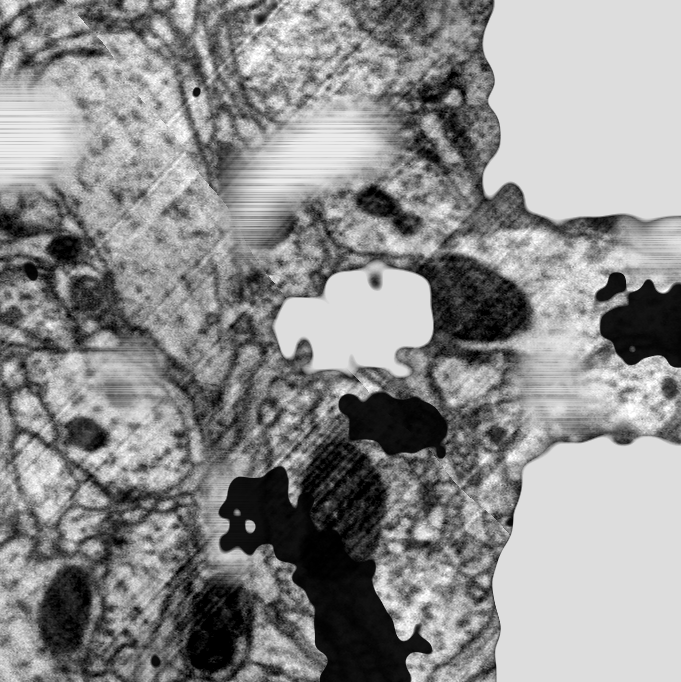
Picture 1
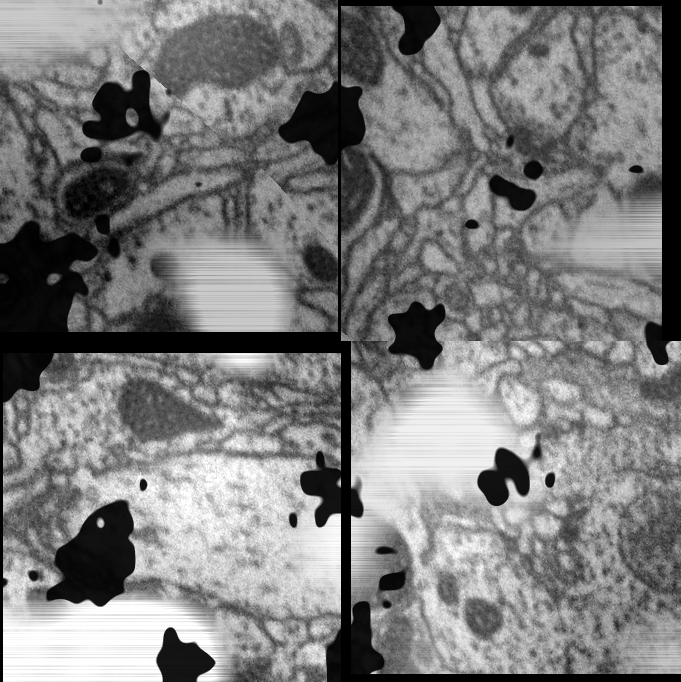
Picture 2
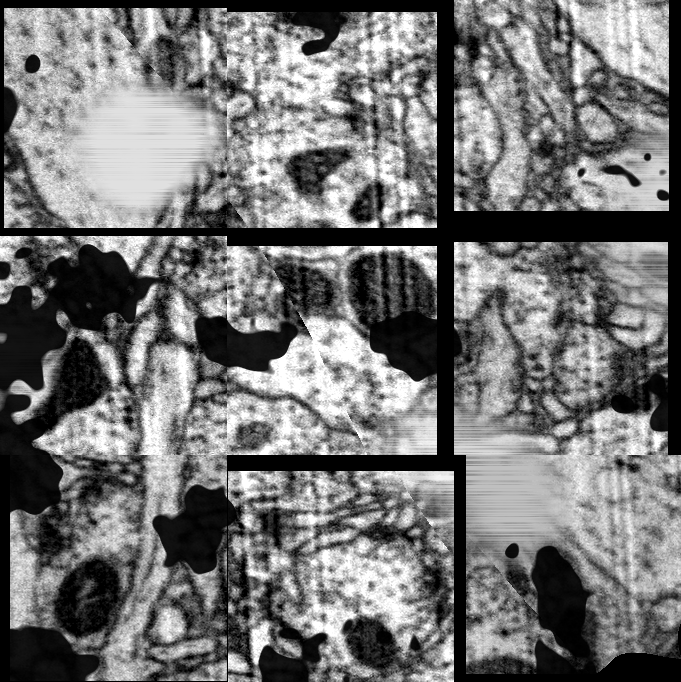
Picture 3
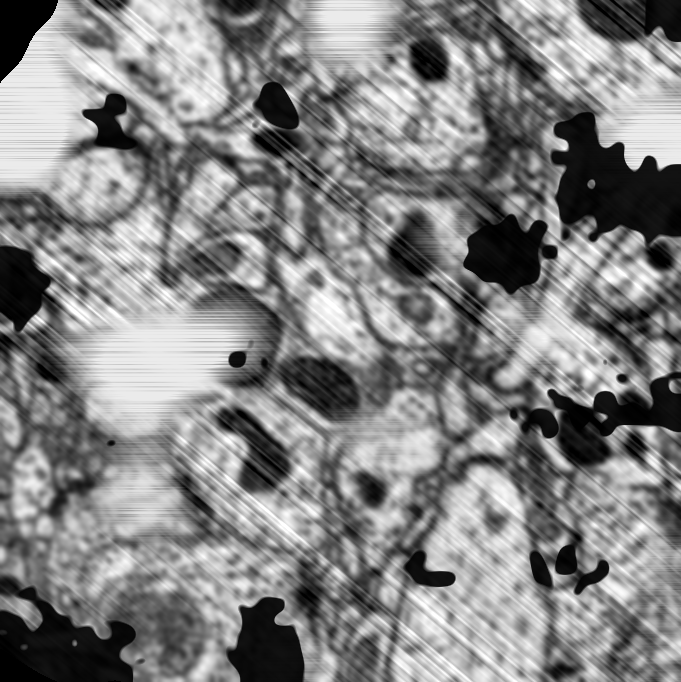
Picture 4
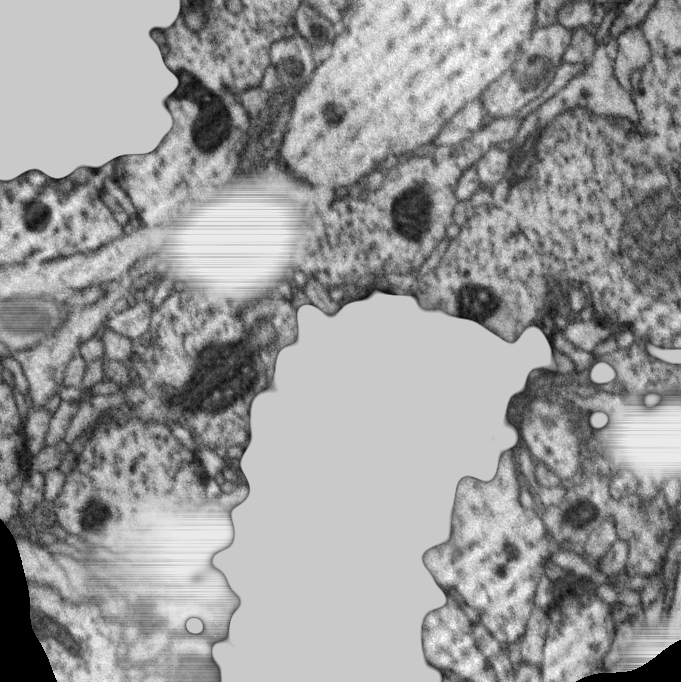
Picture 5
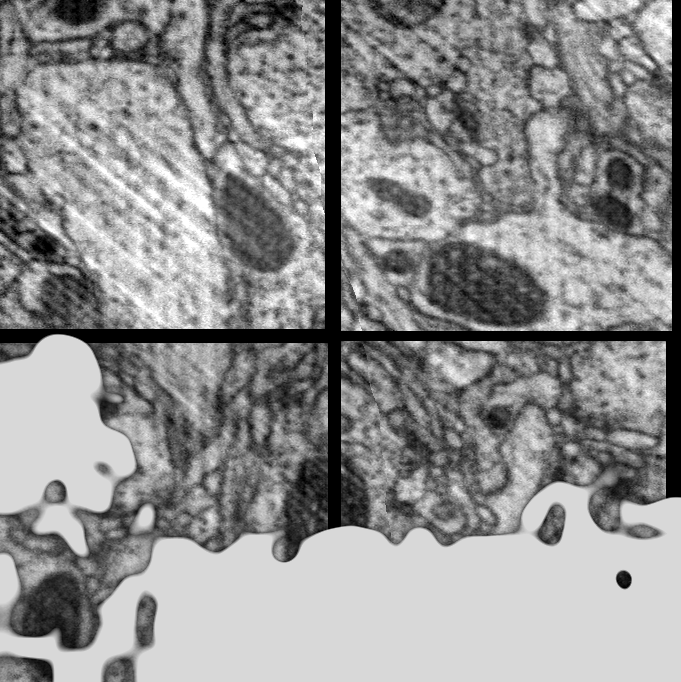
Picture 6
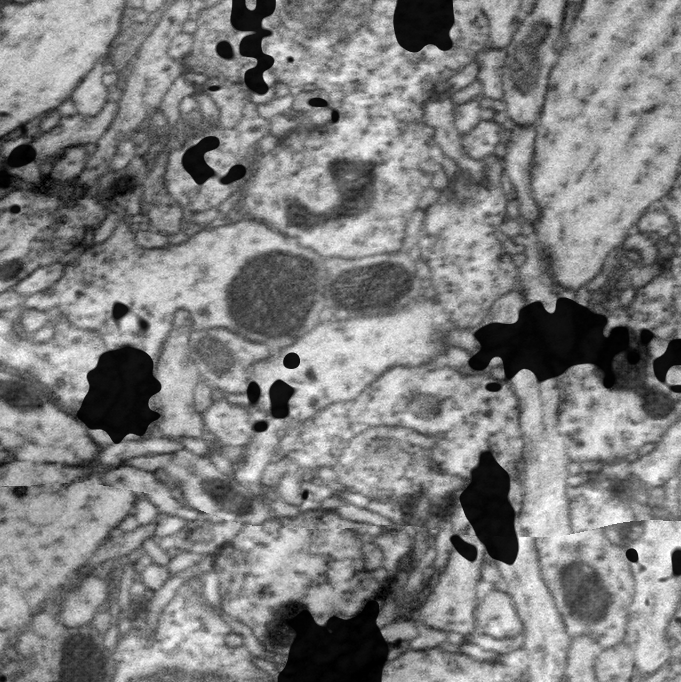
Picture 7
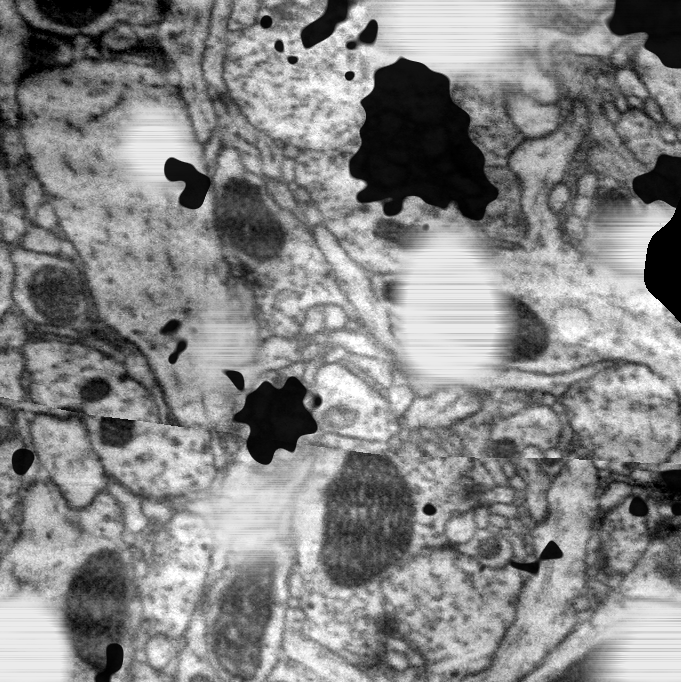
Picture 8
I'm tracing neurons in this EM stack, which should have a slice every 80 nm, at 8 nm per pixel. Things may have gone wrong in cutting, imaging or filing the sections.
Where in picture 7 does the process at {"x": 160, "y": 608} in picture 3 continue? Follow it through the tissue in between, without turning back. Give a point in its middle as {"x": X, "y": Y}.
{"x": 498, "y": 615}

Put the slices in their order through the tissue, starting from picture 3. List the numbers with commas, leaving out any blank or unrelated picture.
3, 7, 4, 5, 2, 1, 6, 8

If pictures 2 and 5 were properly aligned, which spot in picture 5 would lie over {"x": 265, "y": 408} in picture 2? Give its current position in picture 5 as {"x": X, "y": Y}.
{"x": 503, "y": 146}

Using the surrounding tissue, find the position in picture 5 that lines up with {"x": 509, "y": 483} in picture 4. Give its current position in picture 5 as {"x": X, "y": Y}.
{"x": 298, "y": 125}

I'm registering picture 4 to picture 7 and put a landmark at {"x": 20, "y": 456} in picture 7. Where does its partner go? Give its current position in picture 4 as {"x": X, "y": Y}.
{"x": 86, "y": 90}

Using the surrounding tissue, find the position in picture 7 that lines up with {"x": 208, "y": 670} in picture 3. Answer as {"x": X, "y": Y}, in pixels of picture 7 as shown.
{"x": 471, "y": 658}

